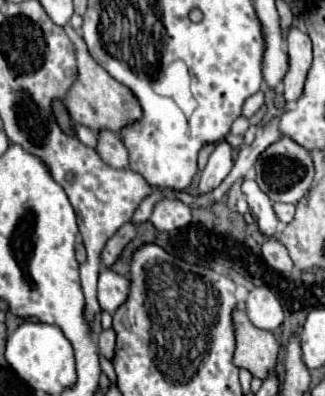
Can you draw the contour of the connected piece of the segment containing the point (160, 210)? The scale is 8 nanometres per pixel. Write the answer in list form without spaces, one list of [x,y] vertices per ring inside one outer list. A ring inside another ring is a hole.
[[[160,200],[156,202],[150,222],[156,230],[176,230],[190,222],[190,206],[180,200]]]

